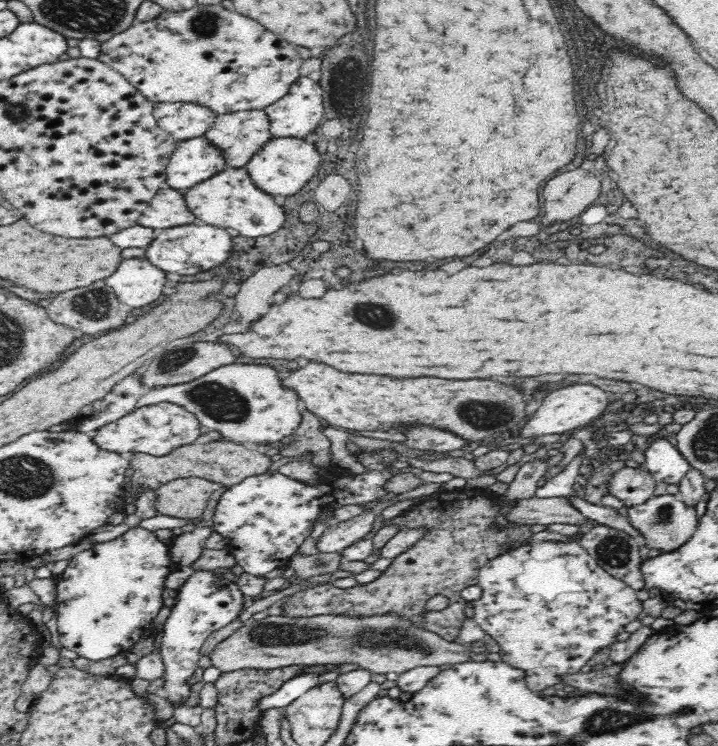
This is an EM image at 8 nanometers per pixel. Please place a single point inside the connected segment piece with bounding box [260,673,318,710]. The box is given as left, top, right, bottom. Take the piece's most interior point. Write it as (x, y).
(289, 691)

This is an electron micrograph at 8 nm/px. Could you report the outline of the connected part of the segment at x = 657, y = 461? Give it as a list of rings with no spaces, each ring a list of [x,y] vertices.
[[[665,439],[654,441],[645,452],[644,468],[657,480],[679,484],[691,466],[681,457],[678,449]]]

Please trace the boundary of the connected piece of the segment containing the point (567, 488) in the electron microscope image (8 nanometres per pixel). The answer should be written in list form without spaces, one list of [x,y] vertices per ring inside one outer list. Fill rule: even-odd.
[[[582,455],[576,456],[563,471],[547,480],[544,486],[537,488],[536,496],[540,498],[571,496],[584,499],[584,496],[574,490],[575,478],[579,474],[579,467],[583,465],[582,458]]]

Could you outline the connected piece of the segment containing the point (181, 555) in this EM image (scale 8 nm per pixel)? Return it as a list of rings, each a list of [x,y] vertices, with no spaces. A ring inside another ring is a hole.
[[[199,525],[191,532],[174,537],[169,544],[172,563],[179,567],[193,566],[206,550],[206,540],[211,532],[211,525]]]

